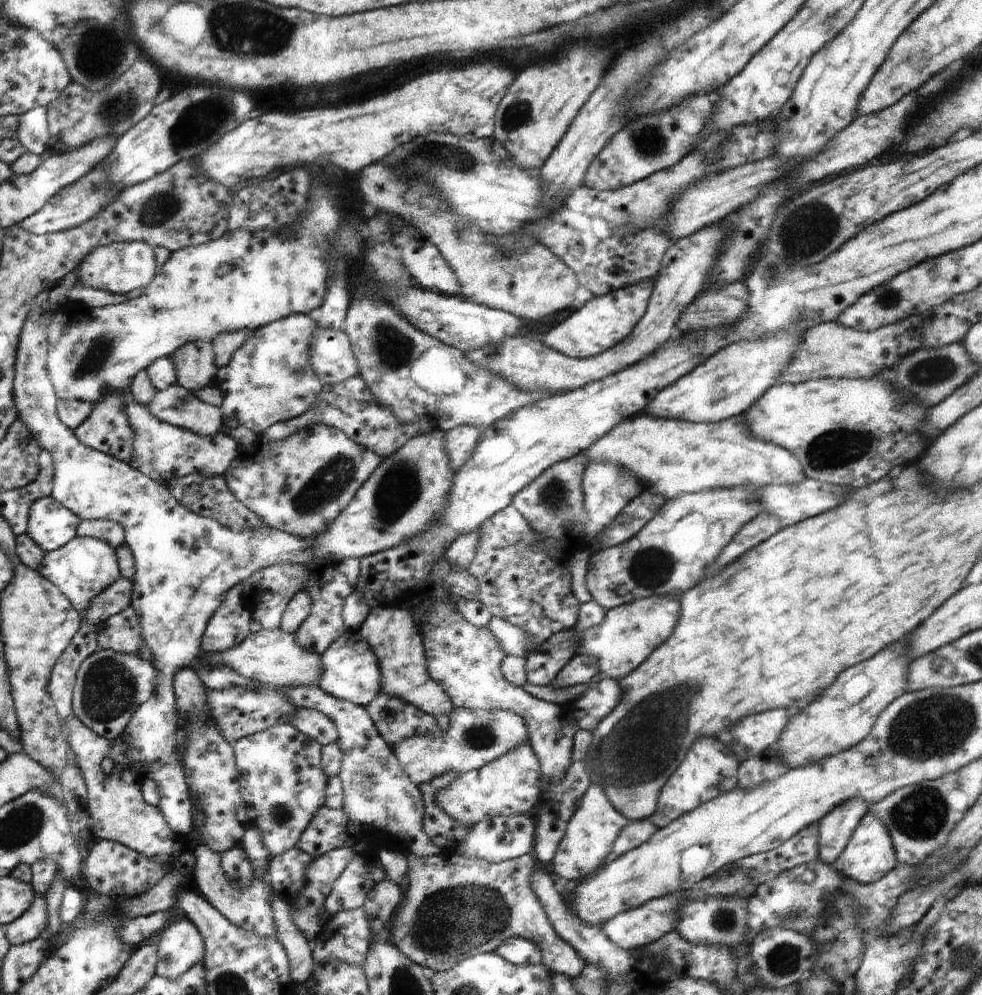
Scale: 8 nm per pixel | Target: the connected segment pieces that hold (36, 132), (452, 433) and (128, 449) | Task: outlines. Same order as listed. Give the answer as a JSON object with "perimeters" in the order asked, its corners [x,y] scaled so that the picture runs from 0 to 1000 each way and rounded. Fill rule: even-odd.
{"perimeters":[[[[37,108],[18,118],[18,141],[26,152],[42,156],[52,145],[46,108]]],[[[470,427],[453,433],[453,451],[458,461],[458,469],[463,475],[481,460],[483,451],[494,437],[494,432],[495,430],[491,429]]],[[[114,394],[102,404],[95,405],[92,418],[76,430],[75,435],[86,448],[114,457],[116,460],[131,466],[135,455],[135,440],[137,436],[132,430],[129,421],[130,407],[126,402],[124,395]]]]}

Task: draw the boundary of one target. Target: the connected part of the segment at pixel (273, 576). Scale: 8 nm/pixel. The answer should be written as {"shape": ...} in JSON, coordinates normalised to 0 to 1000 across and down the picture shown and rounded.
{"shape":[[[285,566],[272,569],[263,576],[256,577],[246,585],[247,607],[255,614],[256,621],[265,625],[267,632],[282,632],[286,629],[286,621],[293,605],[299,597],[308,594],[315,582],[312,568],[303,566]]]}

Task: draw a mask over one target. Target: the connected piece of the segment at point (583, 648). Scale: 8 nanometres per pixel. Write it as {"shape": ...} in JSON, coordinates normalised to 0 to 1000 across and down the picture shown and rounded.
{"shape":[[[663,599],[640,607],[628,609],[617,616],[613,627],[598,631],[588,642],[588,655],[591,658],[604,659],[610,665],[610,675],[616,677],[616,681],[629,683],[646,675],[660,660],[670,652],[680,640],[684,639],[687,629],[692,623],[693,602],[684,602],[679,599]]]}

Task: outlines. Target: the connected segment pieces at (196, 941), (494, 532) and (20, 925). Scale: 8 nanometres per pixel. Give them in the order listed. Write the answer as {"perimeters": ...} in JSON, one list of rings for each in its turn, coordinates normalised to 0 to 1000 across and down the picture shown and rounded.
{"perimeters":[[[[180,921],[181,925],[175,925],[173,929],[158,943],[160,948],[161,967],[158,973],[159,980],[169,984],[180,984],[190,978],[198,970],[207,967],[210,961],[210,948],[202,933],[189,922]]],[[[519,507],[515,512],[508,513],[503,519],[496,521],[489,533],[488,551],[485,552],[477,575],[486,581],[486,602],[495,609],[500,619],[512,621],[530,630],[540,638],[543,647],[548,649],[563,637],[581,632],[588,626],[592,608],[582,596],[581,576],[578,575],[578,571],[571,570],[547,546],[543,531],[530,515]]],[[[37,897],[32,913],[5,931],[5,940],[10,950],[21,950],[43,943],[50,929],[48,906],[45,901]]]]}

